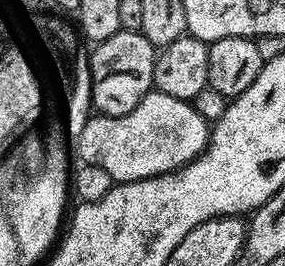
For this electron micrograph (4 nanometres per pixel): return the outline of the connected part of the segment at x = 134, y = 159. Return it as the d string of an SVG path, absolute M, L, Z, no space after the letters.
M152 90L138 103L136 110L123 116L91 115L84 132L76 140L79 161L82 164L100 166L108 170L115 182L130 184L133 180L147 180L149 176L160 176L189 163L205 149L208 143L208 121L194 112L193 103L172 98L172 94Z

